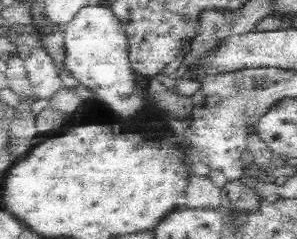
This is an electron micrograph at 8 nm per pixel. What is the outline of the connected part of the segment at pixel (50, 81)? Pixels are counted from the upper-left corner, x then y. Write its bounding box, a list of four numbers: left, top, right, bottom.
[23,45,64,100]

